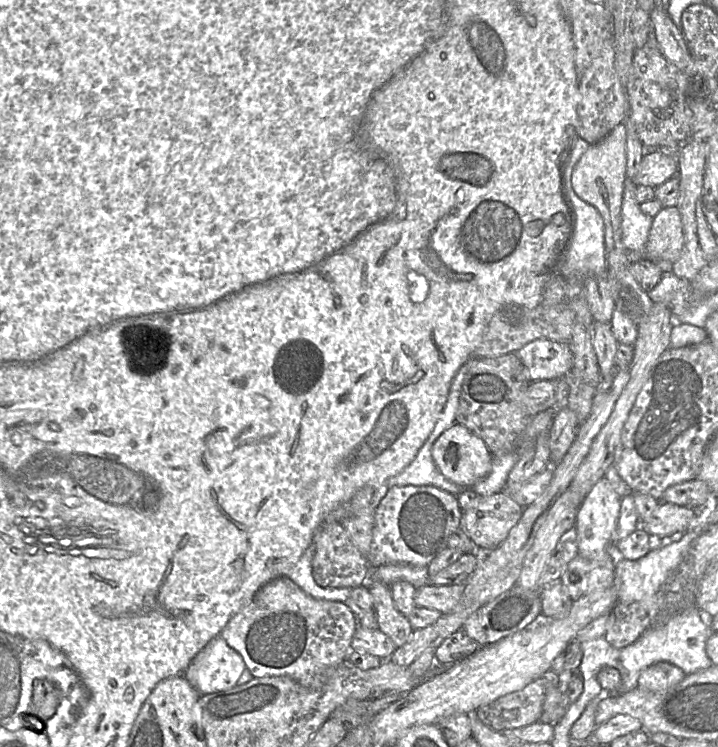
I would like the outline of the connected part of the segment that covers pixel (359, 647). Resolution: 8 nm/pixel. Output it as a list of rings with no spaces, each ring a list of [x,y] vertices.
[[[356,621],[356,629],[351,640],[351,647],[355,651],[365,652],[379,657],[382,661],[398,648],[393,641],[379,629],[366,629]]]

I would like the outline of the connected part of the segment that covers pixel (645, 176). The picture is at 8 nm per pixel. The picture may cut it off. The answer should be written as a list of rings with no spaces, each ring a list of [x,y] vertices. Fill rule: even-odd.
[[[658,149],[646,150],[632,182],[636,186],[656,188],[678,173],[677,158],[664,154]]]

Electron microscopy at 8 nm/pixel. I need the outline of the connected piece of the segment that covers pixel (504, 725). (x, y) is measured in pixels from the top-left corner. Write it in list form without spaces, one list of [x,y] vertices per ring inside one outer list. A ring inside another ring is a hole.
[[[544,675],[521,690],[497,698],[480,707],[477,716],[495,731],[513,730],[537,723],[543,715],[545,690],[551,681],[558,684],[557,675]]]

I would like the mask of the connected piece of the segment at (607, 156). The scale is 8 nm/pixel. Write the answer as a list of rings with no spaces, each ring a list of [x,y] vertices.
[[[620,123],[602,140],[590,145],[572,175],[572,185],[576,194],[594,206],[604,220],[608,268],[616,273],[623,273],[627,268],[625,247],[621,240],[621,204],[627,170],[626,139],[626,127]]]

